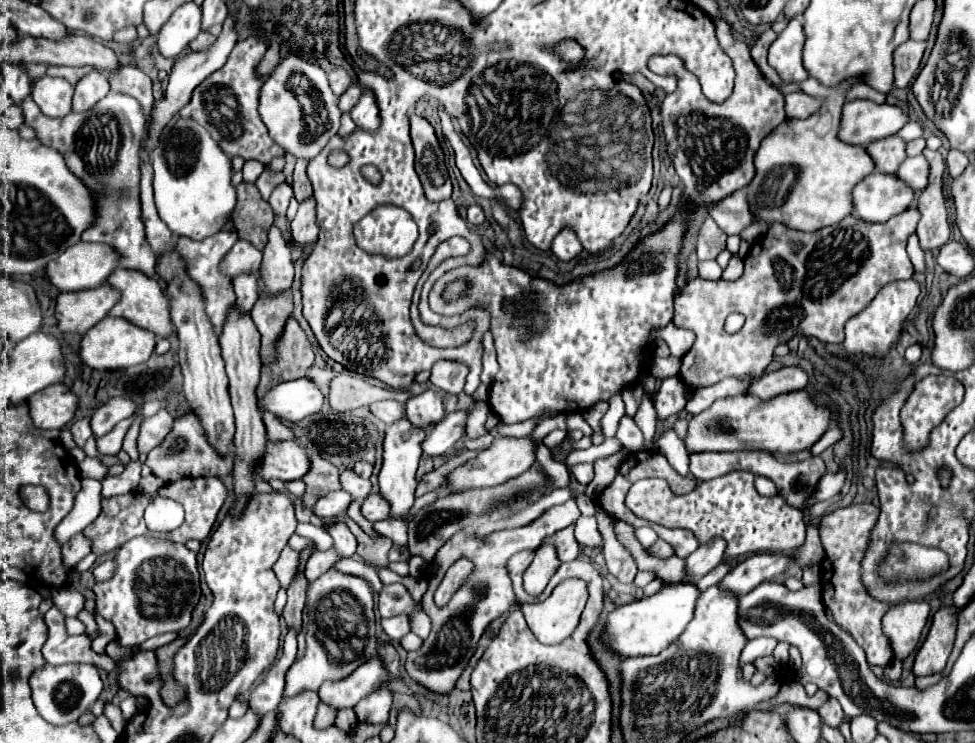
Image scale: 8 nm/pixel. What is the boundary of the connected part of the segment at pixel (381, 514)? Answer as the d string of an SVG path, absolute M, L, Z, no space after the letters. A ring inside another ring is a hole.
M370 494L366 496L364 504L362 504L362 514L370 520L370 522L378 522L378 520L384 520L388 518L390 514L390 504L388 500L384 500L382 494Z

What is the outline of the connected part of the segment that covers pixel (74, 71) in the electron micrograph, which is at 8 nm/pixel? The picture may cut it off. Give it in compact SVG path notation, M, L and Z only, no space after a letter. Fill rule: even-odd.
M50 66L50 68L46 70L46 74L60 76L60 78L68 80L68 82L74 86L74 84L76 84L82 76L86 76L90 70L92 70L92 68L56 68L56 66Z

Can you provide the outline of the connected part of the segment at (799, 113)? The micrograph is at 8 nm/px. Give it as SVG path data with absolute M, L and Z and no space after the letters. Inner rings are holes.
M804 92L786 94L786 116L788 118L808 118L816 114L822 106L822 100L808 96Z

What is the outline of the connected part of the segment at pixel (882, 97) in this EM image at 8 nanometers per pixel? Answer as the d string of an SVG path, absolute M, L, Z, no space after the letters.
M854 84L852 88L848 88L848 92L844 96L844 102L850 102L854 98L870 98L874 102L886 102L886 94L880 94L878 90L870 88L868 84Z

